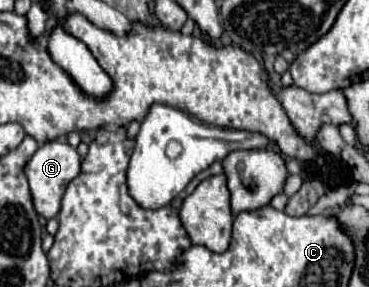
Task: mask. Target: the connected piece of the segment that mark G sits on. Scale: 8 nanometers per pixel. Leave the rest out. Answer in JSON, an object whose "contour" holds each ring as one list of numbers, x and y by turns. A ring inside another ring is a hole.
{"contour":[[51,140,51,142,45,142,43,146,37,148,37,152,25,164,25,176,29,180,33,206,41,216,45,216,49,220,49,218,55,218,59,214,61,196,63,196,67,184,79,174,79,170,81,170,79,166,81,166,81,158,79,158,77,150,67,142]]}

